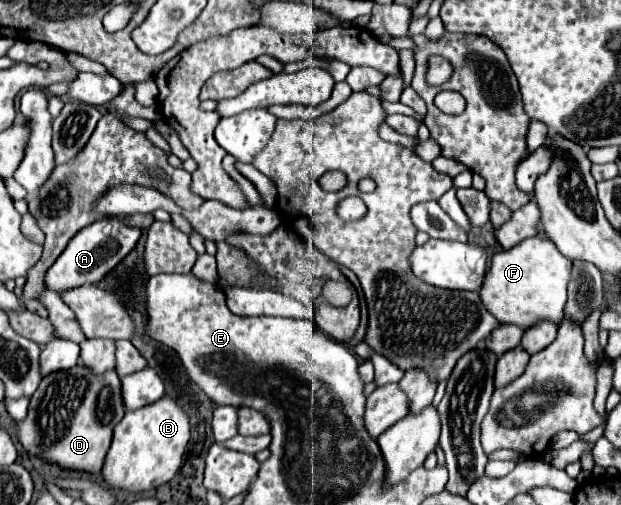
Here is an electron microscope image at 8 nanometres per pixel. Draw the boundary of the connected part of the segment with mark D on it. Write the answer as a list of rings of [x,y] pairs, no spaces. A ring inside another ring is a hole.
[[[77,363],[69,371],[53,371],[43,377],[39,391],[31,397],[27,419],[19,423],[19,441],[29,455],[39,455],[65,469],[99,473],[111,445],[113,427],[123,415],[125,403],[117,371],[95,373]]]

